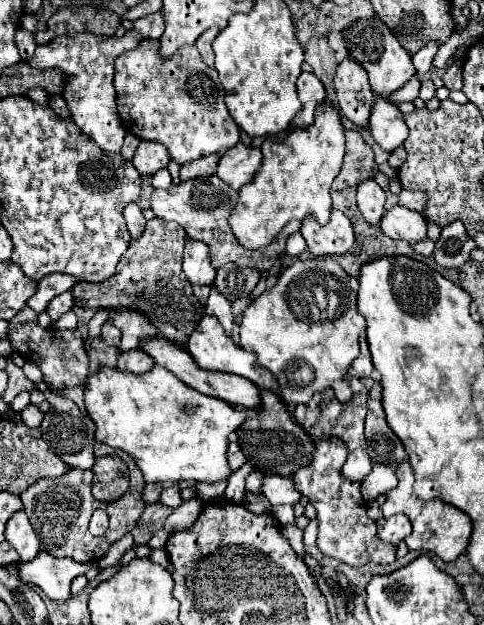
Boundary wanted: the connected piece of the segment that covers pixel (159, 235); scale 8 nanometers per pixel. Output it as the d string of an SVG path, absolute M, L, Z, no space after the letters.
M161 218L149 220L145 232L137 240L131 240L127 252L117 264L117 272L109 280L101 284L81 282L77 288L73 288L75 304L93 310L141 310L161 334L165 334L169 340L185 344L205 314L181 270L185 236L185 230L177 222L165 222Z

